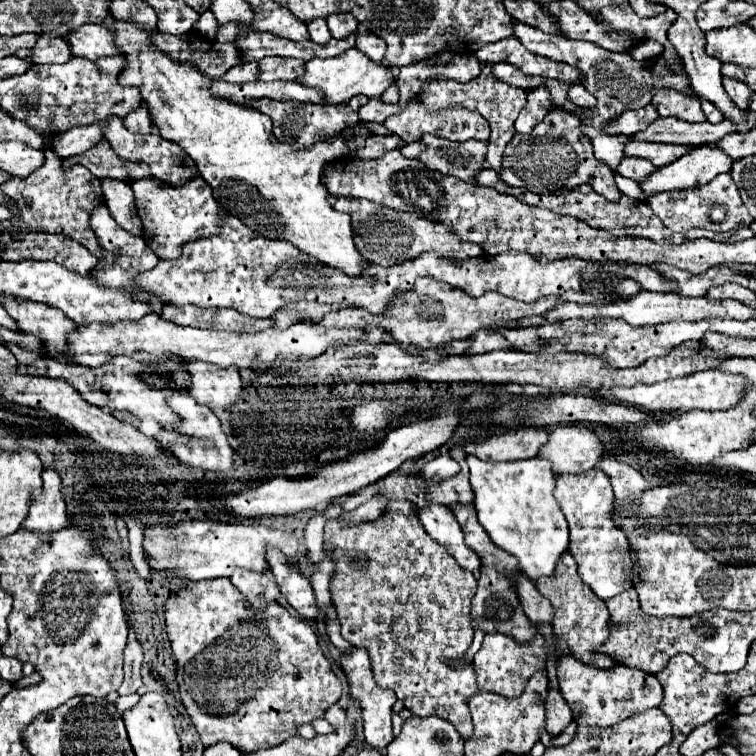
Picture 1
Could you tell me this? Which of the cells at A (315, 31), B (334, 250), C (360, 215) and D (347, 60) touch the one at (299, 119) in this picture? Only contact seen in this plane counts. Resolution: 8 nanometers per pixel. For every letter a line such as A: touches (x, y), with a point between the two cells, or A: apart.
A: apart
B: touches (288, 144)
C: apart
D: touches (349, 99)

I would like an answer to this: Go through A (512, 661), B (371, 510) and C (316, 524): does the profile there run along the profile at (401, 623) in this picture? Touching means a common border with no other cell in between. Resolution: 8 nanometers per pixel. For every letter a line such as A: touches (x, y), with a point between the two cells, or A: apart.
A: touches (475, 676)
B: touches (366, 520)
C: touches (323, 531)

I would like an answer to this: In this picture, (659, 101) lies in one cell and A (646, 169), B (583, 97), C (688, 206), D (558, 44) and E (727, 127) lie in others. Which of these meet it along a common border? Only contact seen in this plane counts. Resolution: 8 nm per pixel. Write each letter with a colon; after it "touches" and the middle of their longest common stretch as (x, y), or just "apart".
A: apart
B: apart
C: apart
D: touches (669, 88)
E: touches (683, 119)

